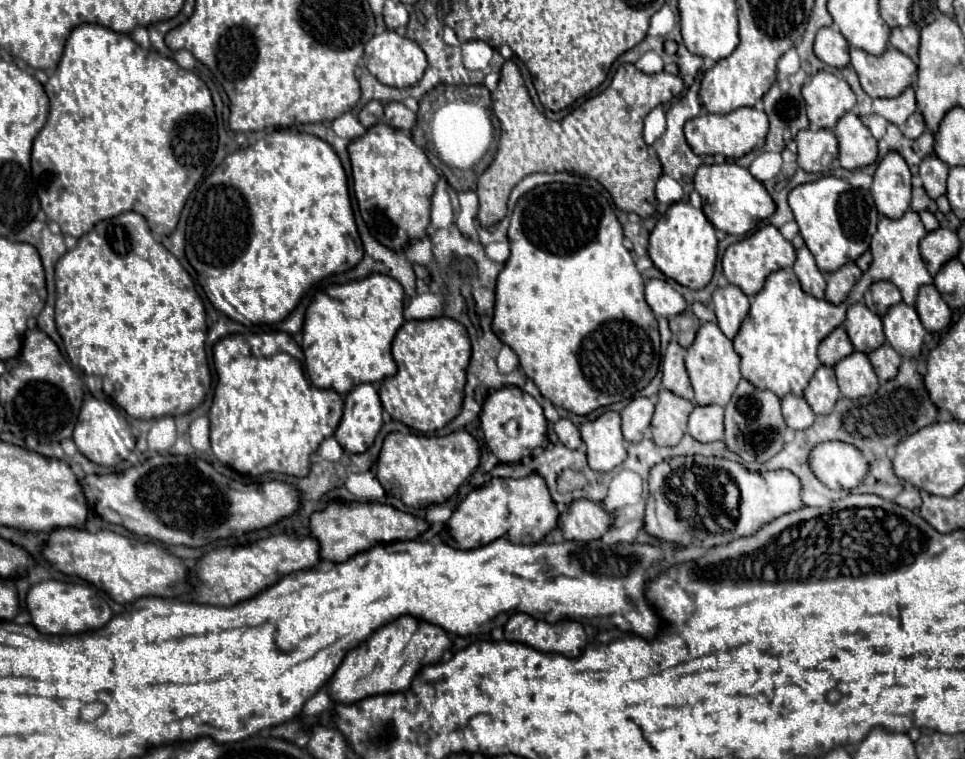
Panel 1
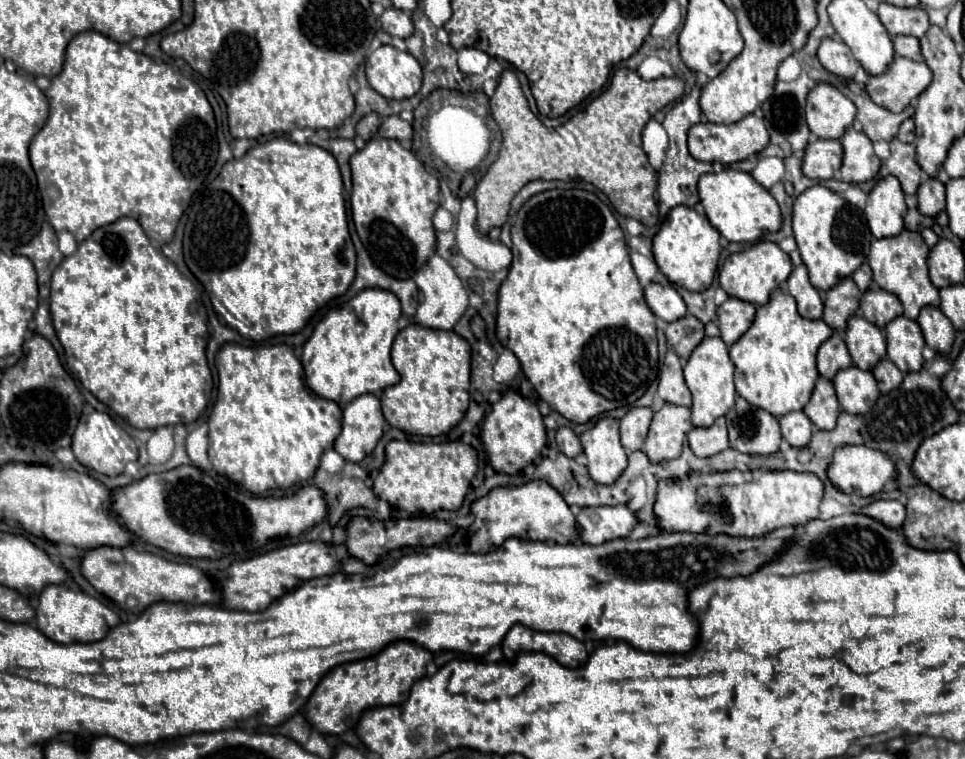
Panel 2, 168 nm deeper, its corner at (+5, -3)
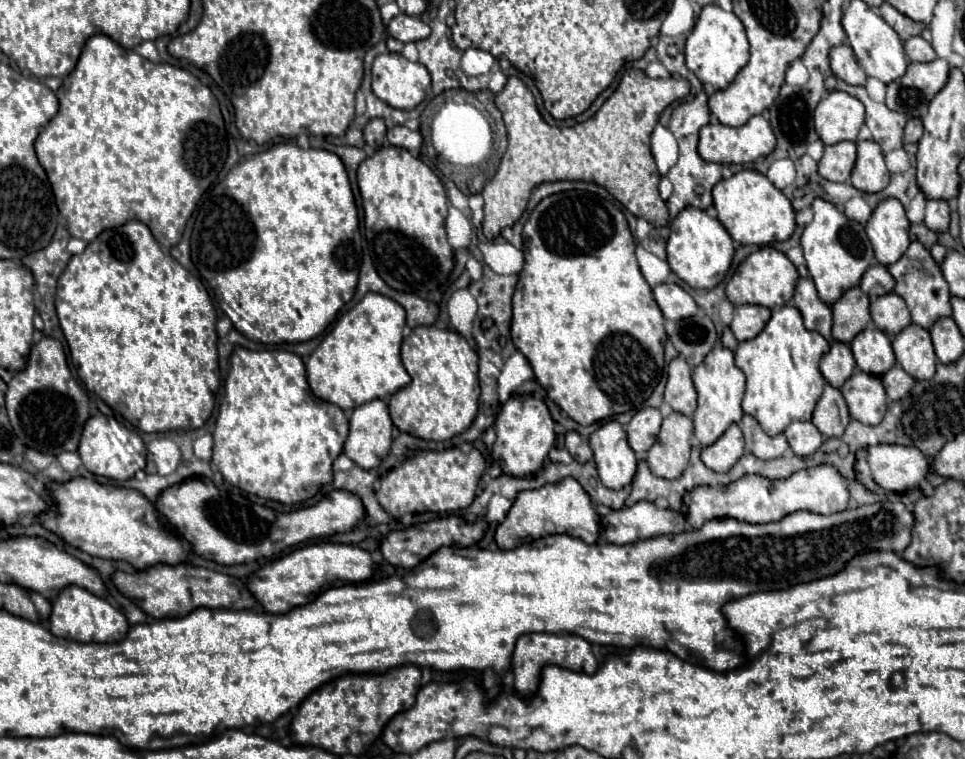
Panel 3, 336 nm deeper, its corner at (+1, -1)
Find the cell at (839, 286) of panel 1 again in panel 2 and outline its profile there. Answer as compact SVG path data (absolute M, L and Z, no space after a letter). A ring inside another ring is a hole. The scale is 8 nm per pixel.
M851 276L839 280L833 288L825 292L823 320L831 324L831 328L845 328L847 316L853 316L859 310L861 294L863 292L857 288Z

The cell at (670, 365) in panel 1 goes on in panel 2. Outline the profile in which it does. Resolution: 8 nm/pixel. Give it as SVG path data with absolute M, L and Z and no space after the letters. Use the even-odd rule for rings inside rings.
M667 350L657 392L665 402L671 402L677 406L691 406L691 392L683 380L681 358L673 350Z

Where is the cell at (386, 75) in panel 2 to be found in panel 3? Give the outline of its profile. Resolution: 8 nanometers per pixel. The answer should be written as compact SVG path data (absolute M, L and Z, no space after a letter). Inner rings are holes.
M393 52L379 54L373 62L373 92L377 98L381 98L393 108L413 110L425 98L429 86L431 86L431 76L427 68L419 62L409 62L401 54L393 54Z

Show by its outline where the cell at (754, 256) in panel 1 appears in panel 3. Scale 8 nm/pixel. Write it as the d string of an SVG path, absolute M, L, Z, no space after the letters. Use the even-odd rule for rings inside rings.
M761 248L739 264L735 274L727 282L725 292L727 292L727 300L733 306L757 304L757 306L765 306L765 308L775 310L775 308L781 308L793 300L797 280L799 280L797 268L791 264L791 260L783 252L779 252L775 248Z

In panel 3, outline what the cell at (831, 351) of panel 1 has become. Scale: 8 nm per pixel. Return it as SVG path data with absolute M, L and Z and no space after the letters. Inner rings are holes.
M833 342L831 350L821 358L821 374L823 378L835 386L841 388L847 378L855 372L855 358L851 354L849 344Z

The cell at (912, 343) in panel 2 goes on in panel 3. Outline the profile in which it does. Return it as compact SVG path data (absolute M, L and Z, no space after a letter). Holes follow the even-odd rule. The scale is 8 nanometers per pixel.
M909 324L905 330L901 330L893 338L893 350L895 350L897 362L915 380L933 378L937 358L933 352L931 336L925 328L917 326L917 324Z

